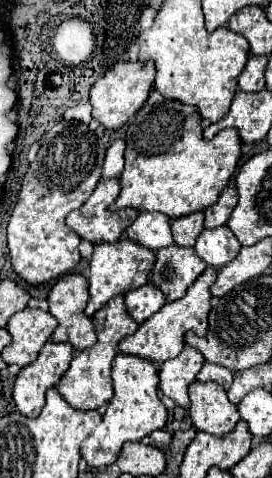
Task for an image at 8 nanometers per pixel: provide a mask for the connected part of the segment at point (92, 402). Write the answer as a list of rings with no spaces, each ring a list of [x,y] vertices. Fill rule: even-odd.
[[[122,296],[112,298],[104,308],[100,308],[92,318],[94,330],[96,330],[96,344],[92,348],[86,348],[82,352],[76,352],[74,360],[70,362],[70,368],[58,382],[60,396],[76,410],[98,410],[112,398],[112,380],[110,380],[110,364],[116,356],[116,346],[122,338],[134,334],[138,330],[138,324],[128,316],[126,304]]]

